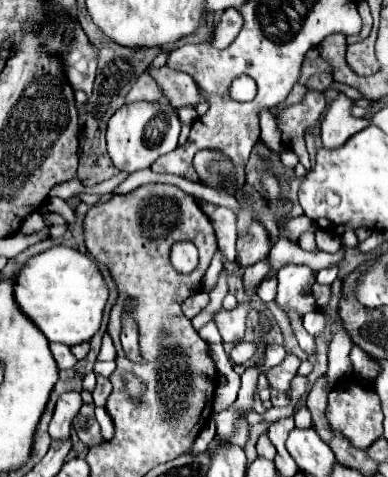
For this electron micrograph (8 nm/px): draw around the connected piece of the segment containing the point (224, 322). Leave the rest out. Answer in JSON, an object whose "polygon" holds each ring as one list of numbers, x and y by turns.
{"polygon":[[240,303,236,309,220,309,214,313,214,323,222,335,224,343,240,343,246,329,246,315,250,311,248,303]]}

